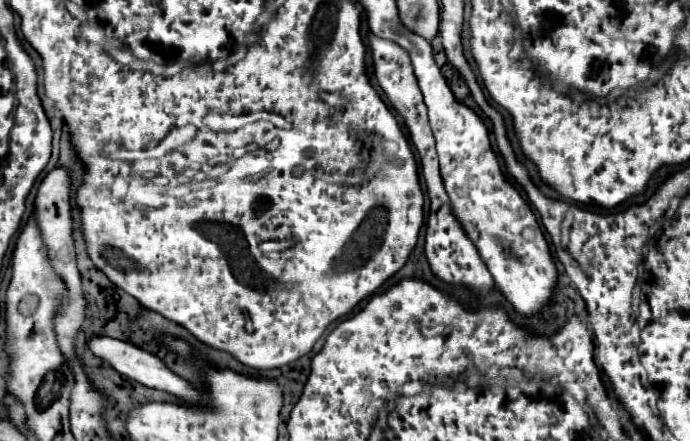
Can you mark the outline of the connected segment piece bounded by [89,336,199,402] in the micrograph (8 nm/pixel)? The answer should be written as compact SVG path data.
M95 336L89 340L89 350L101 358L103 362L107 362L113 370L117 370L119 374L143 384L143 386L149 386L149 388L157 388L157 390L165 390L181 400L191 400L191 402L197 402L199 400L199 394L189 386L189 382L185 378L179 378L177 374L173 374L159 358L155 358L153 354L145 352L143 348L139 346L133 346L131 342L125 342L125 340L115 340L115 338L107 338L107 336Z

